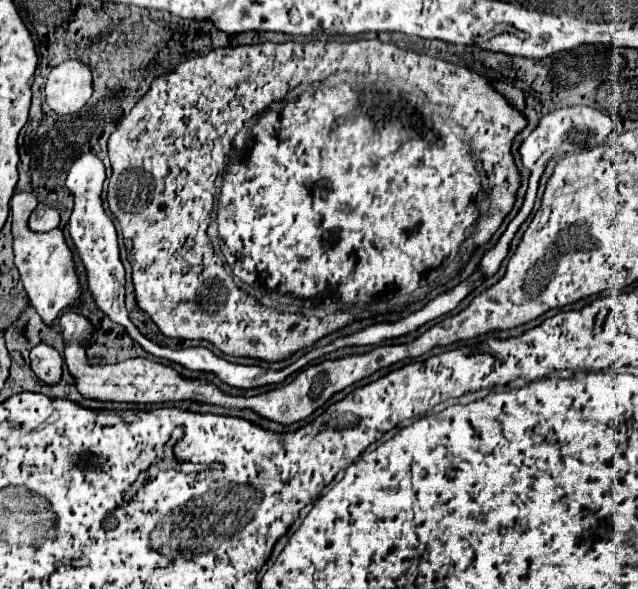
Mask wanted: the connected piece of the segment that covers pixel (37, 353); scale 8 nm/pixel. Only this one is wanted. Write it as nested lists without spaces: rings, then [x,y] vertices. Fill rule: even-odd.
[[[37,345],[31,349],[31,369],[47,385],[57,385],[61,379],[63,359],[61,355],[49,345]]]

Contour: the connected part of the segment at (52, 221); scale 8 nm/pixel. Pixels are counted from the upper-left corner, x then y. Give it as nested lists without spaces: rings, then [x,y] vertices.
[[[39,203],[37,209],[31,213],[27,225],[33,231],[51,231],[53,227],[59,227],[59,211],[49,205]]]

